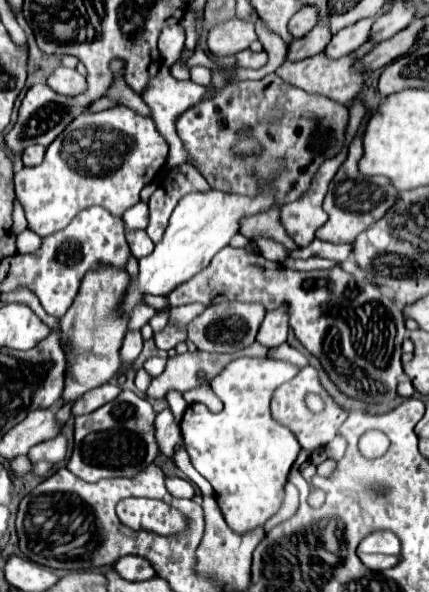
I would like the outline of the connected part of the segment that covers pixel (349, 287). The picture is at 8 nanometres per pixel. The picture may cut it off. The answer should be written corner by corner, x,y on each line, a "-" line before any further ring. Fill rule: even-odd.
226,246
212,258
212,262
204,270
200,270
200,274
196,274
188,282
182,282
176,290
172,290
172,294
168,294
166,300
168,300
168,308
192,304
192,302
212,306
218,304
220,296
224,296
224,300
260,302
268,312
286,304
288,324
294,330
298,342
312,356
320,360
322,368
326,370
326,374
342,394
356,400
364,400
366,404
388,404
396,398
396,384
398,384
398,376
402,374
400,350
402,350
402,340
406,336
404,314
390,298
384,298
382,292
372,282
364,278
356,278
344,272
342,268
296,272
280,266
278,262
268,262
262,256
256,258
256,254
248,254
246,250

